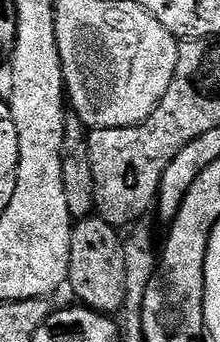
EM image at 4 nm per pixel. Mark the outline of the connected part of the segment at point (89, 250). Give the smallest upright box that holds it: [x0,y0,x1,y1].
[67,217,127,313]

